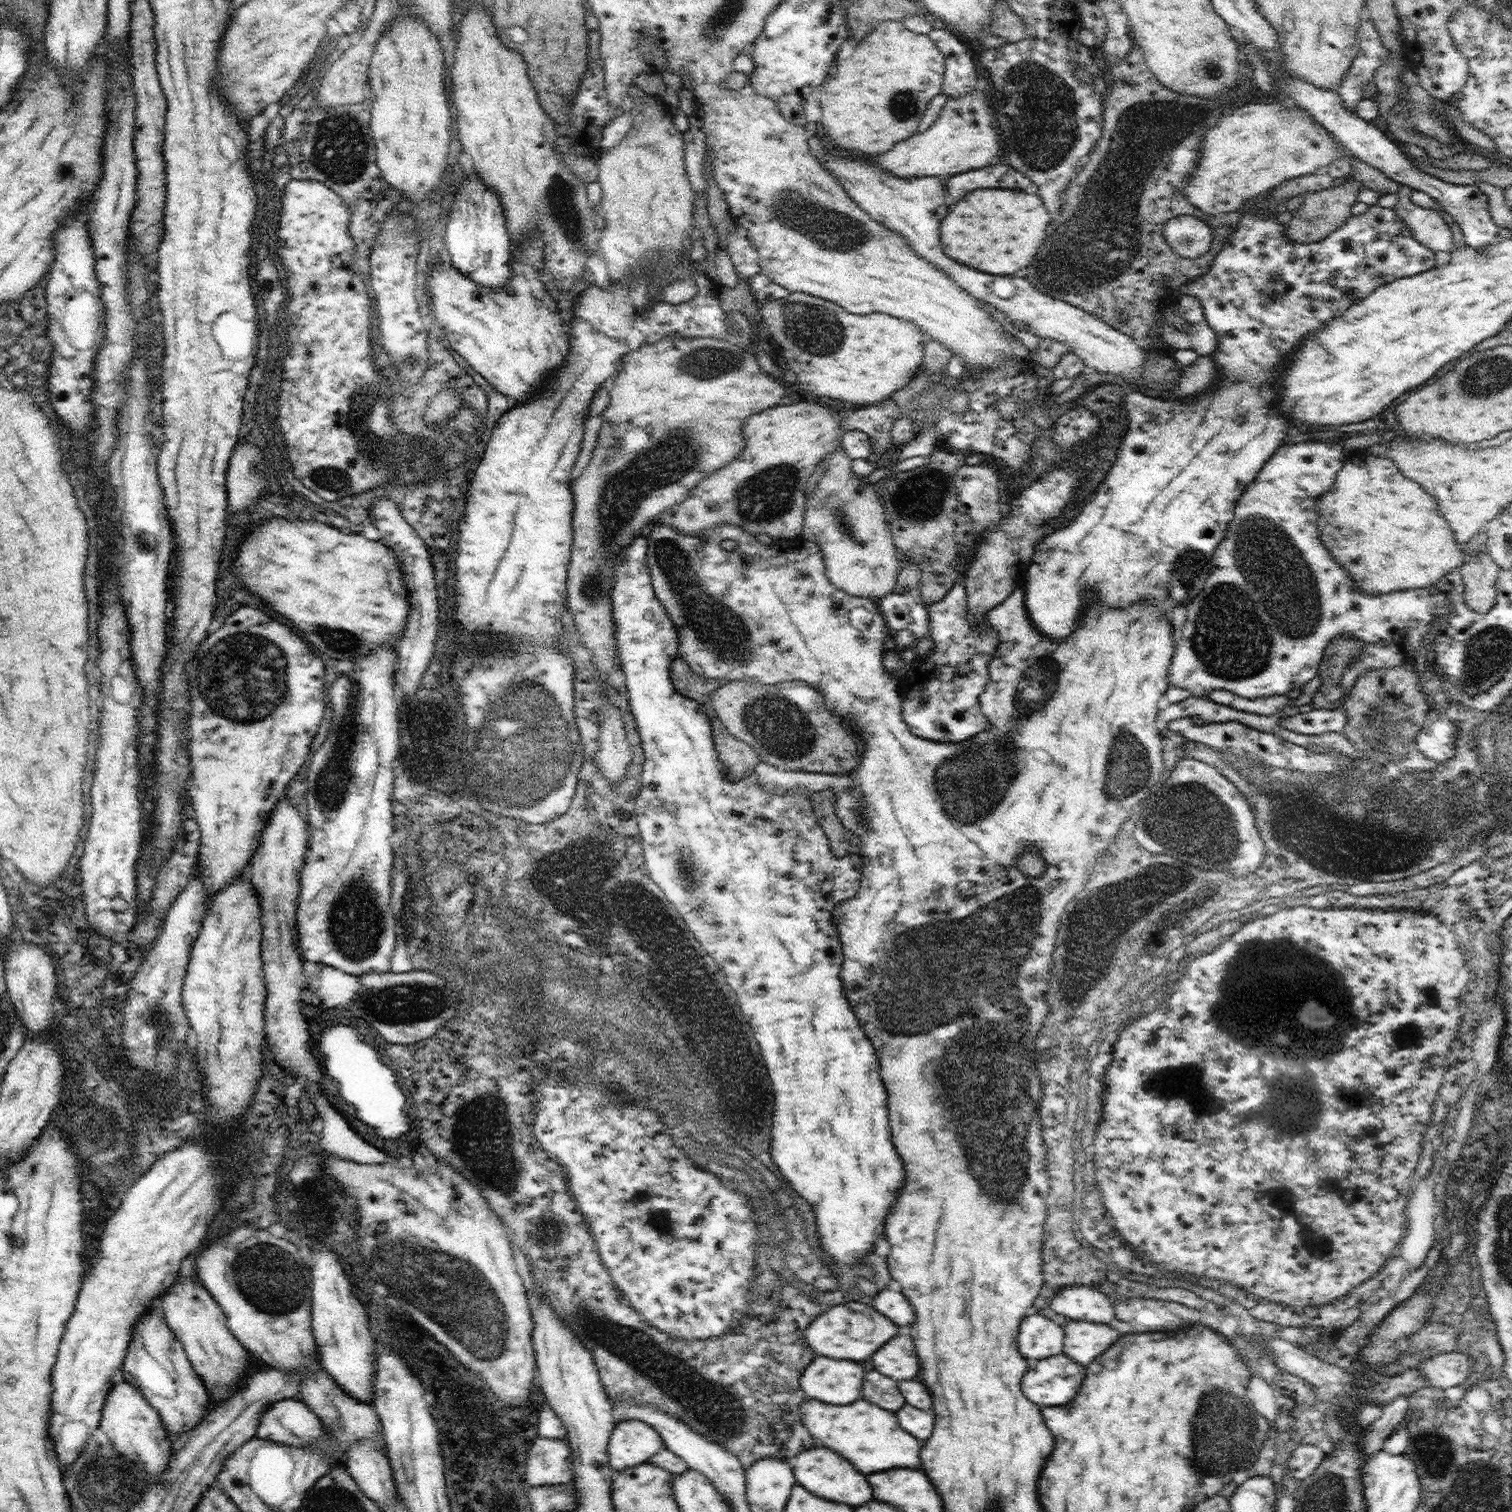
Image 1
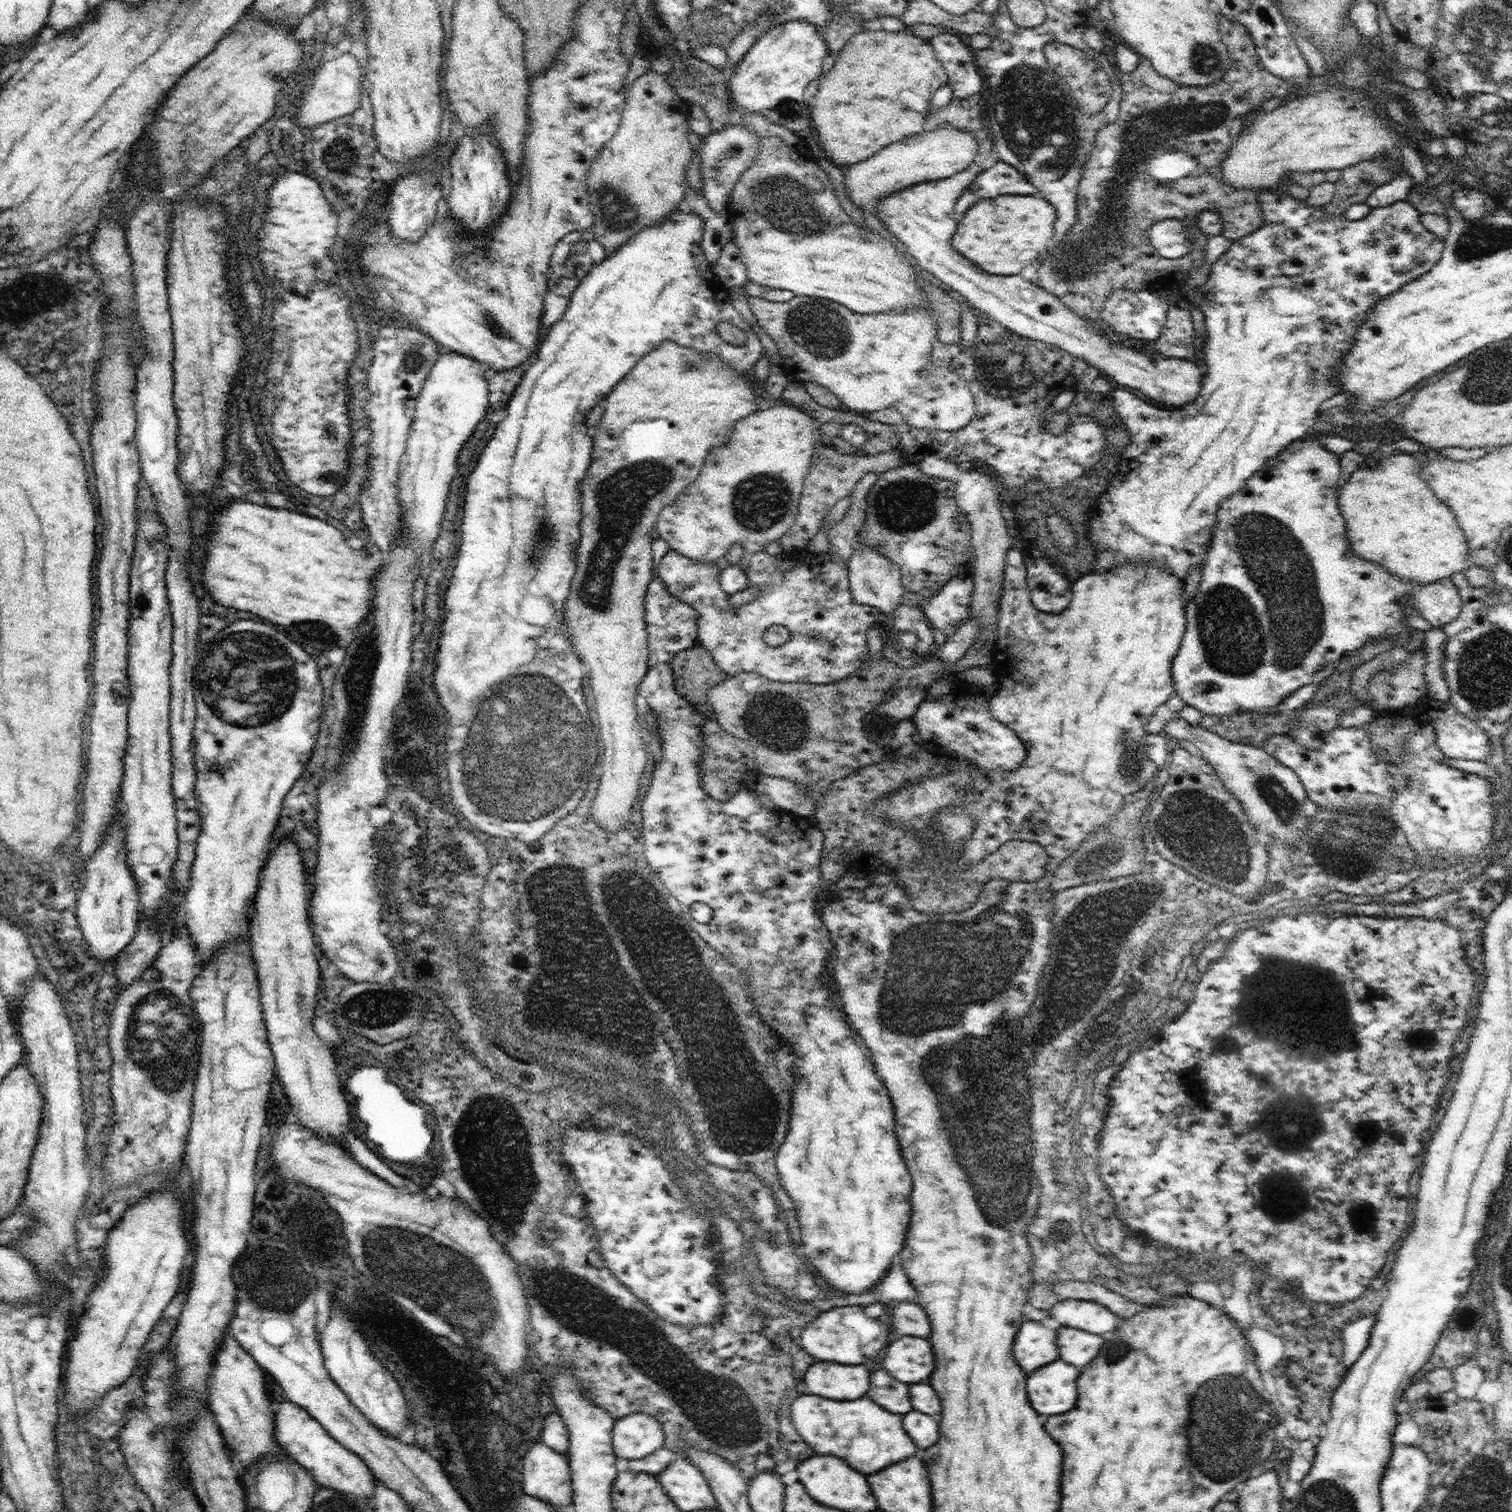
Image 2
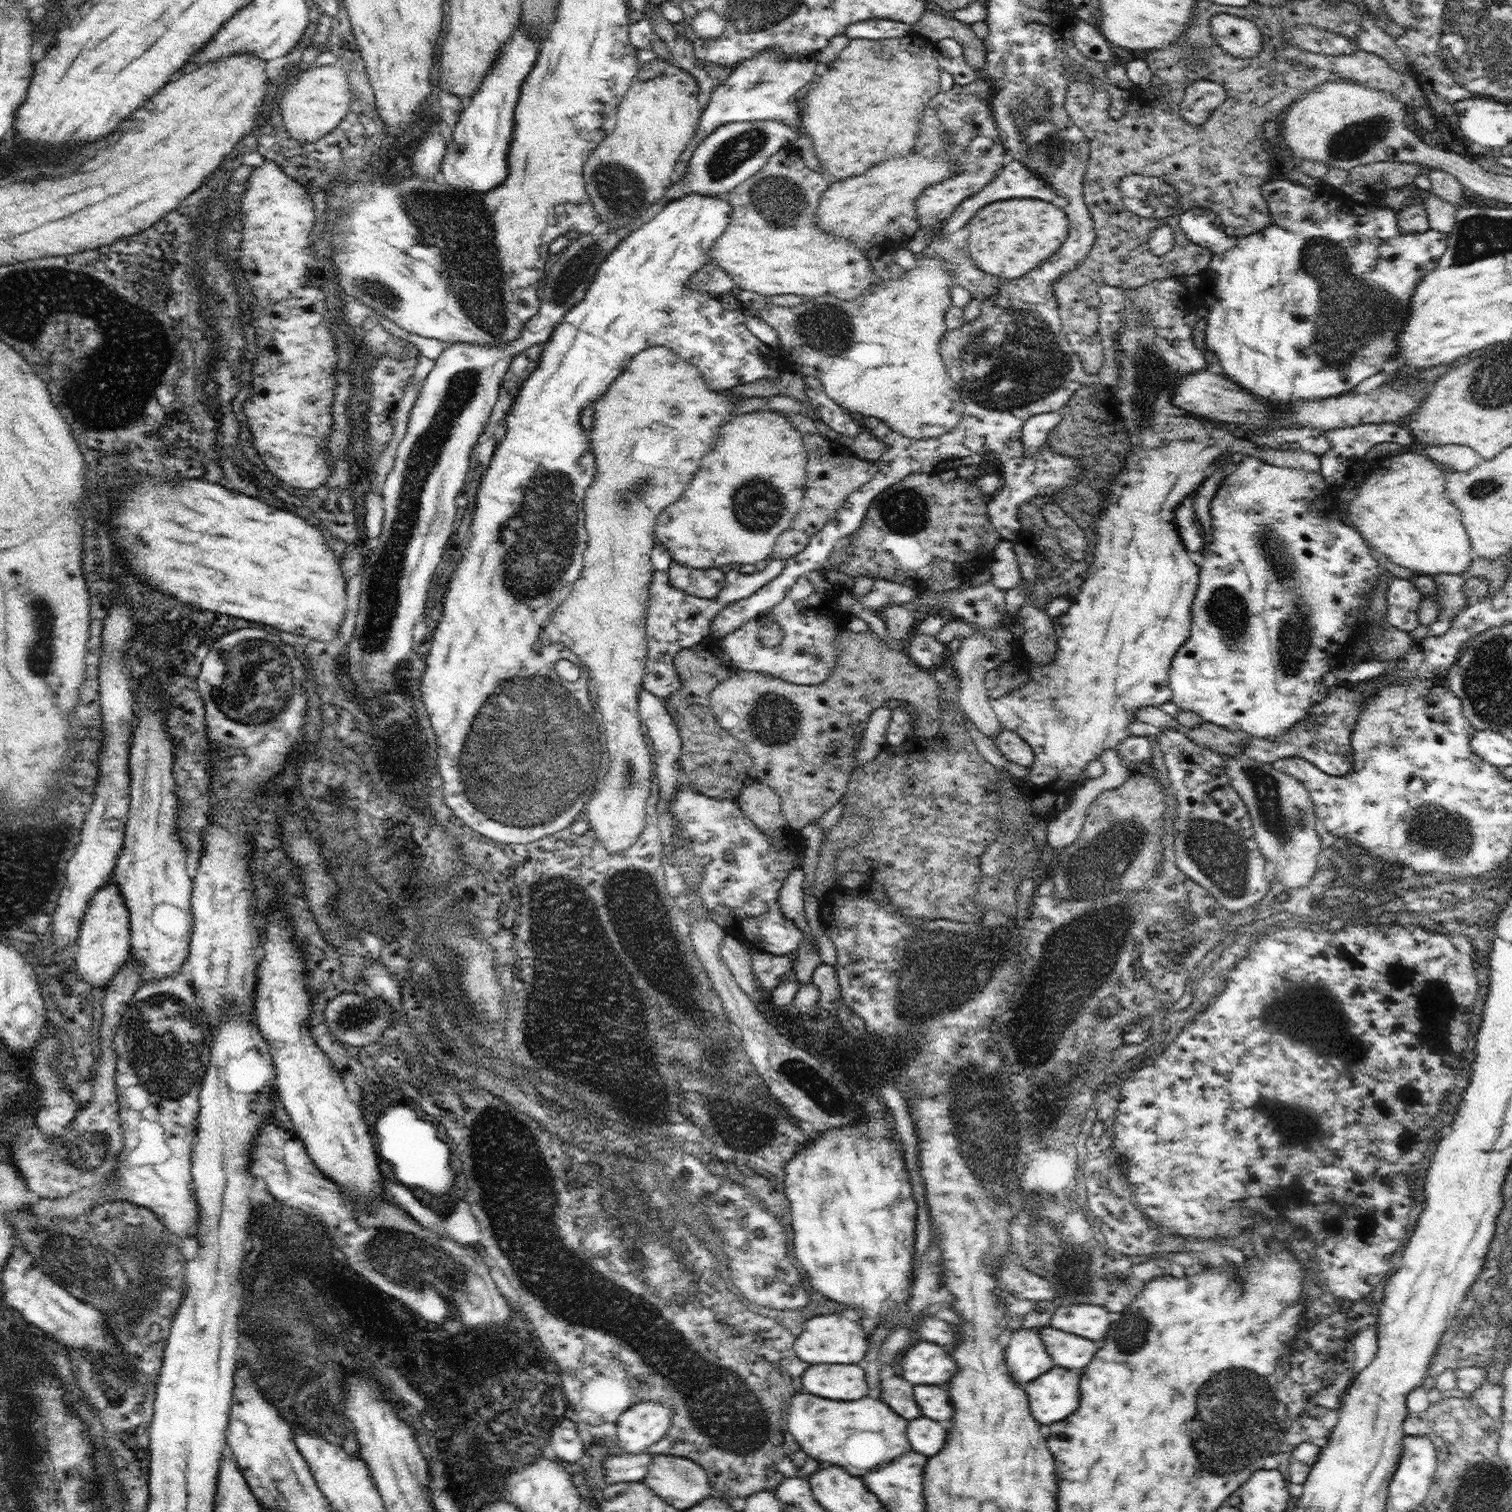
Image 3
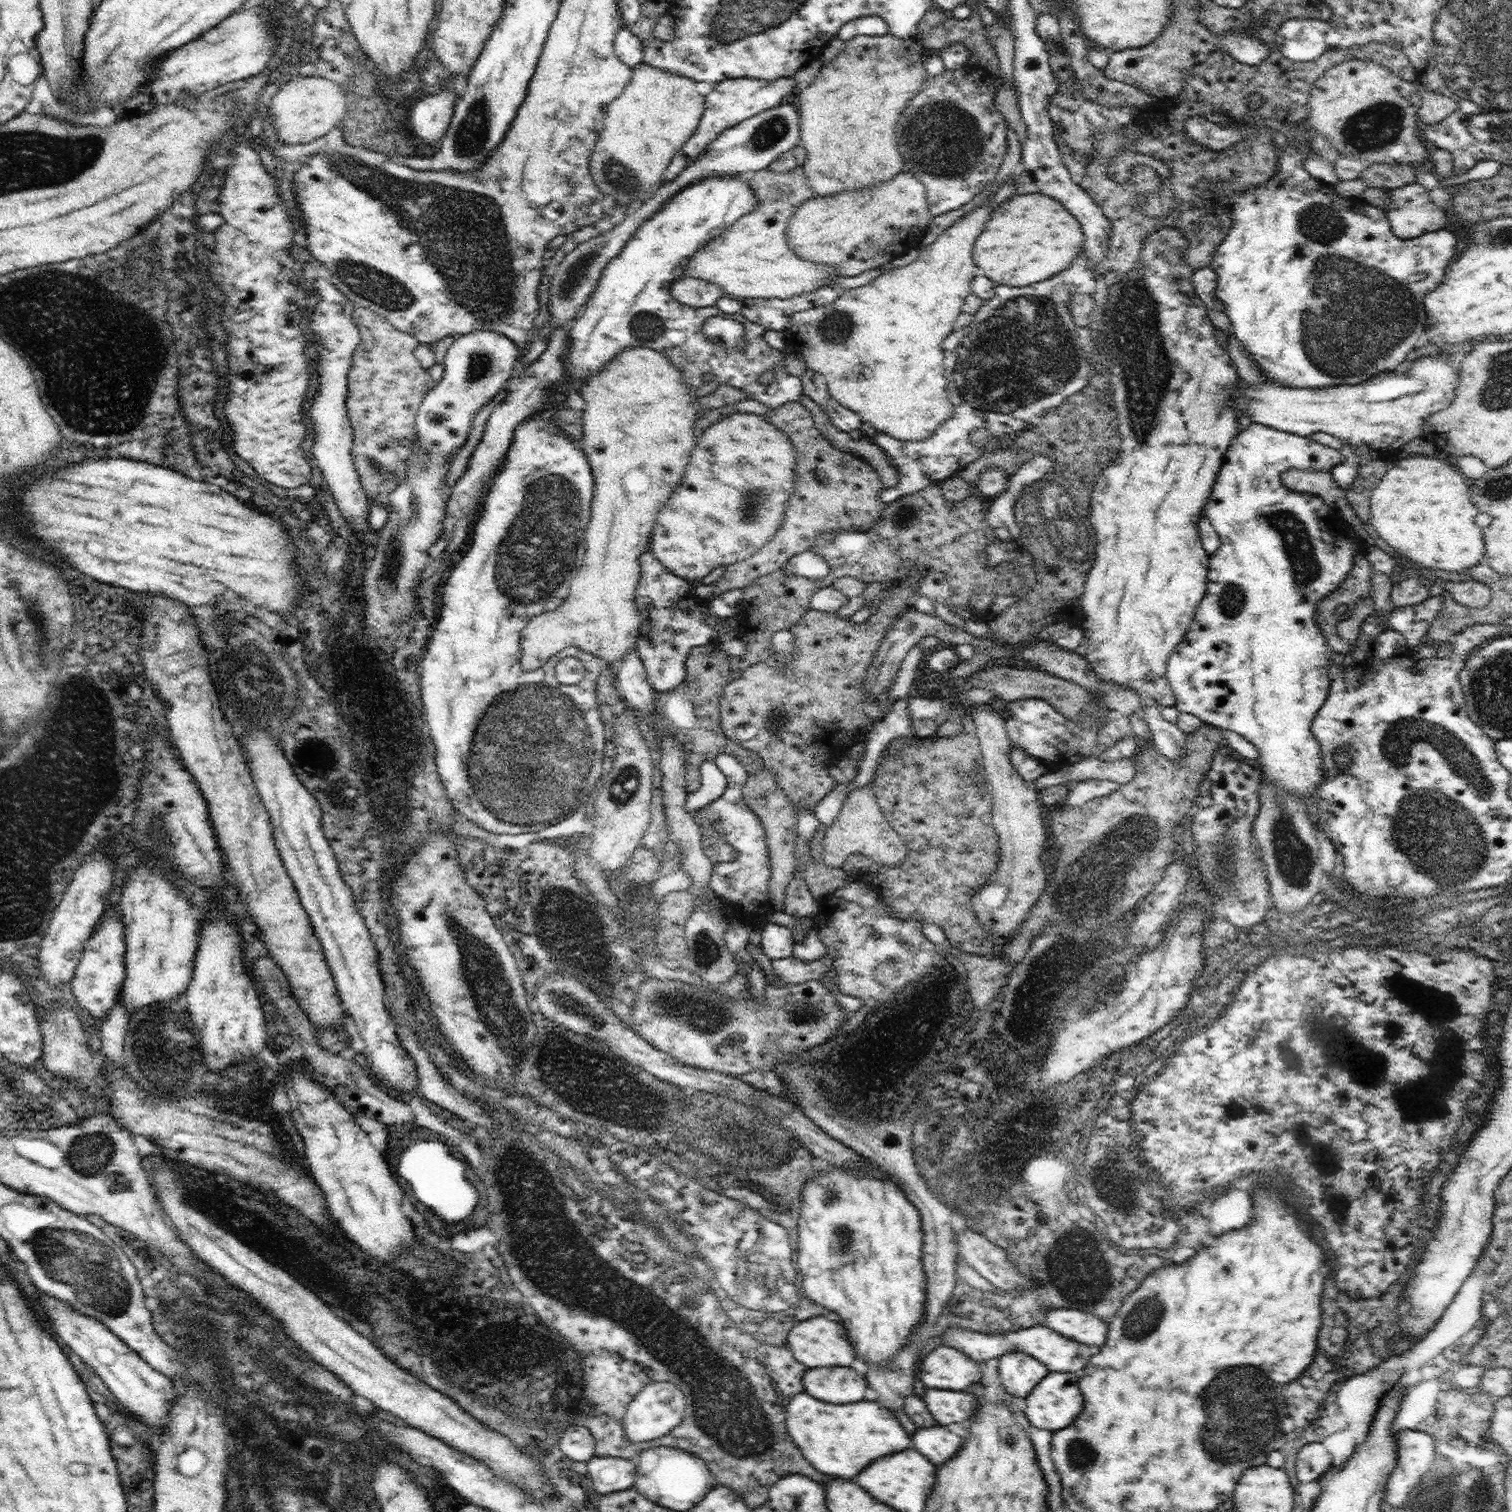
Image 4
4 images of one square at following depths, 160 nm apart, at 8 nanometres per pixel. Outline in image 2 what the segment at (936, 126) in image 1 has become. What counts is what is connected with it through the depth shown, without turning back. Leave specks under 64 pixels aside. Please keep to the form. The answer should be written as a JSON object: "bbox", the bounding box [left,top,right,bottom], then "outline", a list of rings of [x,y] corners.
{"bbox":[844,124,978,214],"outline":[[[951,124],[933,128],[931,131],[926,128],[920,136],[894,142],[848,168],[844,172],[846,194],[863,212],[877,214],[877,204],[891,192],[920,182],[946,179],[968,169],[977,150],[978,141],[969,130],[960,130]]]}

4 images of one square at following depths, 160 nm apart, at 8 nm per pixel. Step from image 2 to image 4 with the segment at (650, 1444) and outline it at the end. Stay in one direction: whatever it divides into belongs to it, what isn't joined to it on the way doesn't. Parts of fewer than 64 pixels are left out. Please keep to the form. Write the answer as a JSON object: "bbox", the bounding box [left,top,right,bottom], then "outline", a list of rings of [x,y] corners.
{"bbox":[621,1382,684,1442],"outline":[[[654,1382],[646,1386],[621,1413],[626,1436],[632,1442],[642,1442],[668,1434],[682,1420],[684,1406],[684,1394],[672,1382]]]}

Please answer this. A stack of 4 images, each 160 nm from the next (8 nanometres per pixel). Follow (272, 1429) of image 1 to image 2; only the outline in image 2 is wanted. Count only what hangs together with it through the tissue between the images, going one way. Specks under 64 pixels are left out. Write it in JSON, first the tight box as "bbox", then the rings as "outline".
{"bbox":[274,1400,377,1501],"outline":[[[282,1400],[280,1404],[275,1404],[274,1411],[276,1442],[284,1452],[306,1468],[319,1486],[341,1490],[344,1494],[356,1498],[366,1498],[368,1501],[373,1498],[377,1480],[362,1458],[345,1446],[338,1444],[332,1435],[300,1406]]]}

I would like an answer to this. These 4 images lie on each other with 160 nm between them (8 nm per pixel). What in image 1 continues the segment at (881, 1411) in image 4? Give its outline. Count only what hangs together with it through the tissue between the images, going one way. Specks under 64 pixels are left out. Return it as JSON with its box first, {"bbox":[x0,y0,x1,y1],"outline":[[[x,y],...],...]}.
{"bbox":[802,1400,920,1474],"outline":[[[806,1400],[802,1404],[802,1422],[814,1438],[818,1438],[826,1448],[850,1460],[862,1474],[920,1466],[920,1440],[902,1430],[898,1418],[892,1412],[882,1410],[880,1406],[874,1406],[866,1400],[858,1400],[848,1406],[832,1406],[818,1400]]]}

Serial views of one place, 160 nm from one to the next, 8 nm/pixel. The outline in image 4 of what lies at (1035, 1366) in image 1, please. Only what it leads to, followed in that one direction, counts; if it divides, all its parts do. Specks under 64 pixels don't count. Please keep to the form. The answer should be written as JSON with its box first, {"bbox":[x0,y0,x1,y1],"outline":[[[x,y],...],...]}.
{"bbox":[1024,1372,1083,1431],"outline":[[[1049,1372],[1026,1396],[1024,1413],[1036,1428],[1057,1431],[1066,1428],[1082,1412],[1083,1394],[1078,1388],[1080,1374],[1068,1372]]]}

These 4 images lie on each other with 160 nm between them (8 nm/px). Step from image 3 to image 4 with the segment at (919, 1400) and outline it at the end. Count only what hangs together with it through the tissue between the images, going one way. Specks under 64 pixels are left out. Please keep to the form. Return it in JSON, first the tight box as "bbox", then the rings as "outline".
{"bbox":[923,1387,979,1425],"outline":[[[926,1387],[923,1399],[926,1408],[940,1425],[964,1422],[979,1410],[977,1398],[972,1394],[972,1390],[956,1391]]]}

